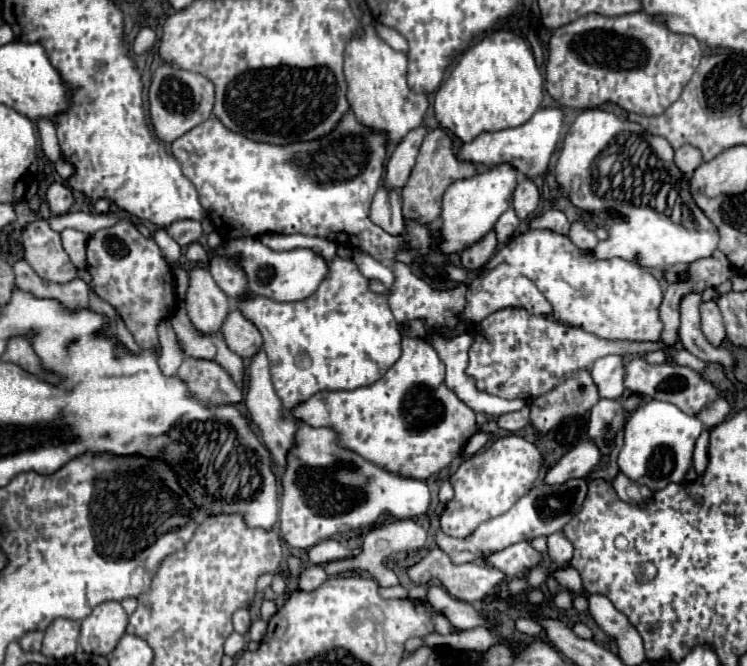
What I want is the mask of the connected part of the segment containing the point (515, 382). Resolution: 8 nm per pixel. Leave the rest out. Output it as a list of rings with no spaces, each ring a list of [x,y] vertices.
[[[503,308],[489,314],[483,322],[467,326],[473,344],[469,348],[467,376],[471,376],[481,392],[499,398],[533,400],[553,390],[567,374],[589,368],[597,358],[607,354],[643,356],[649,350],[661,350],[661,342],[621,342],[603,340],[581,328],[563,324],[551,316],[535,316],[525,308]]]

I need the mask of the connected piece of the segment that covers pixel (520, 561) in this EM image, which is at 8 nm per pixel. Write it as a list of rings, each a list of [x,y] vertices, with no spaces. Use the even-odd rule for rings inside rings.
[[[519,542],[515,546],[509,546],[507,550],[495,552],[487,556],[487,566],[495,566],[507,574],[507,580],[511,576],[523,576],[529,568],[533,568],[541,560],[541,554],[531,548],[529,542]]]

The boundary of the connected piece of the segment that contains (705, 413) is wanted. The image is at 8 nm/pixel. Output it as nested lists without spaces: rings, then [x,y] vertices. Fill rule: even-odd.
[[[719,398],[719,400],[713,400],[713,402],[705,404],[705,408],[697,414],[697,418],[699,418],[707,428],[713,428],[713,426],[717,426],[719,422],[725,420],[727,412],[729,412],[729,404]]]

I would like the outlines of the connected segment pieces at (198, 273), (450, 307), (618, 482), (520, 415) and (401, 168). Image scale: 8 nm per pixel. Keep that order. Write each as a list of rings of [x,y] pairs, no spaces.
[[[193,268],[189,274],[187,314],[199,334],[219,334],[221,326],[231,312],[231,302],[215,284],[207,268]]]
[[[395,262],[393,264],[393,272],[395,272],[395,284],[391,288],[391,294],[389,294],[389,306],[391,306],[391,312],[397,320],[397,324],[407,324],[409,320],[425,320],[431,328],[437,328],[437,326],[455,326],[457,324],[457,318],[461,316],[463,312],[463,306],[465,306],[465,288],[467,286],[453,286],[453,288],[437,288],[433,286],[429,280],[425,280],[421,274],[417,274],[411,266],[407,264],[401,264],[401,262]]]
[[[619,472],[619,474],[617,474],[617,476],[615,476],[611,482],[613,482],[613,488],[617,490],[617,496],[619,496],[621,500],[631,502],[631,504],[635,502],[635,500],[633,500],[633,498],[627,494],[627,486],[631,484],[631,480],[629,480],[629,478],[627,478],[623,472]]]
[[[527,404],[523,410],[519,410],[519,412],[499,416],[497,424],[499,424],[501,428],[505,428],[505,430],[511,430],[511,432],[517,432],[517,430],[525,428],[525,426],[529,424],[529,404]]]
[[[423,126],[415,128],[407,134],[407,138],[403,138],[401,144],[397,144],[397,148],[385,168],[385,176],[383,176],[383,186],[387,190],[401,190],[407,184],[407,178],[415,164],[417,150],[419,150],[425,134],[427,134],[427,130]]]

